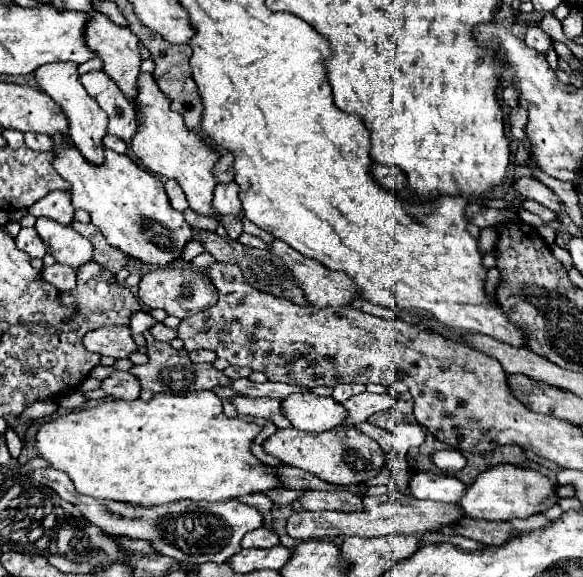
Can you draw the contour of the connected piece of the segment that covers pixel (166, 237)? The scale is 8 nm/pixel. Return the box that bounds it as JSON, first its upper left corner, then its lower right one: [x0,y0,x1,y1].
[52,134,194,266]

